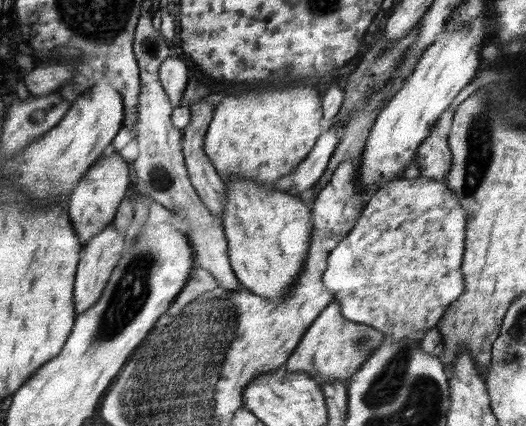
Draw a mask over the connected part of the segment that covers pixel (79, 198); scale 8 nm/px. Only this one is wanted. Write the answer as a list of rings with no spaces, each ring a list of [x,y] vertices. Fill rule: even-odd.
[[[111,149],[110,154],[104,155],[104,158],[99,158],[89,172],[83,175],[81,181],[73,189],[69,196],[68,208],[71,222],[76,222],[76,234],[79,235],[79,241],[84,242],[84,245],[95,238],[101,230],[111,224],[116,217],[117,210],[121,202],[124,201],[124,194],[130,186],[130,170],[128,164],[118,156],[118,152]]]

